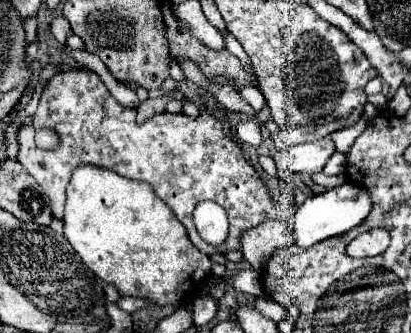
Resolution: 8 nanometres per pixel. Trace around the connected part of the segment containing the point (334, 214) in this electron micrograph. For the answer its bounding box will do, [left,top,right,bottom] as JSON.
[293,182,373,248]

